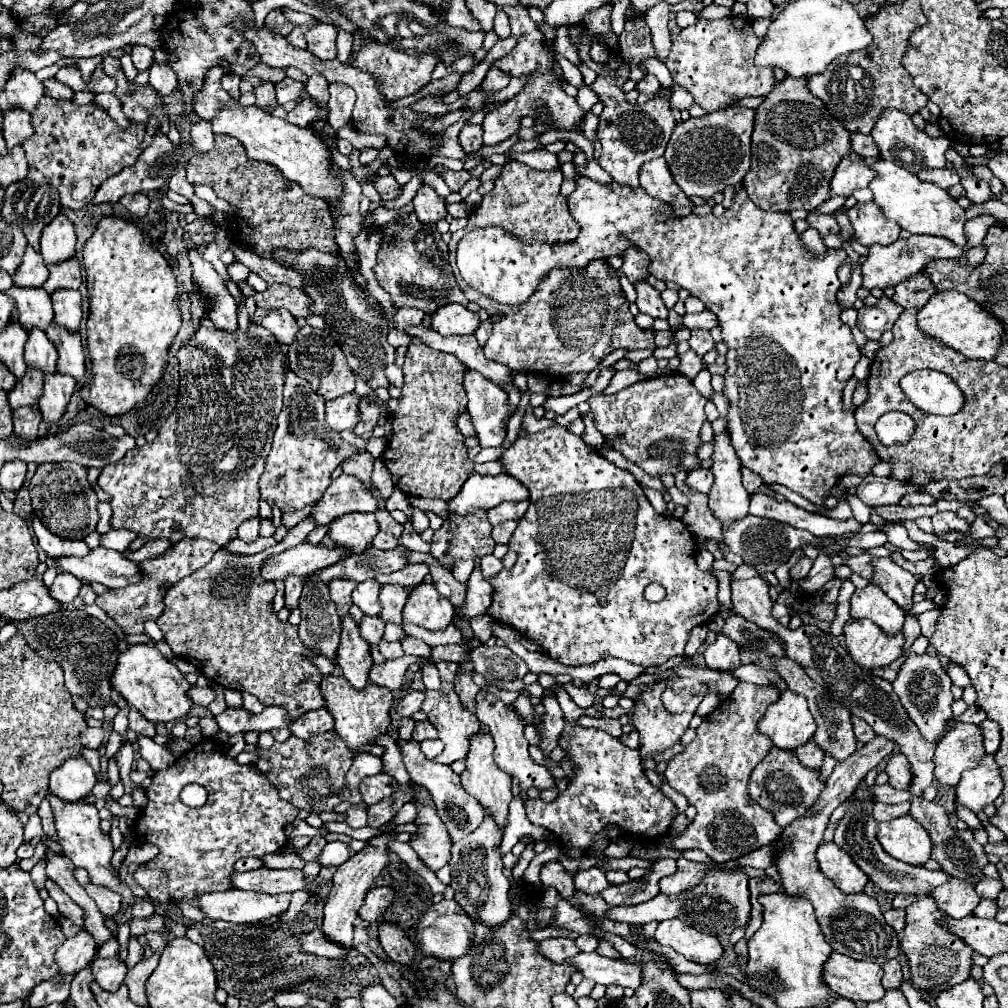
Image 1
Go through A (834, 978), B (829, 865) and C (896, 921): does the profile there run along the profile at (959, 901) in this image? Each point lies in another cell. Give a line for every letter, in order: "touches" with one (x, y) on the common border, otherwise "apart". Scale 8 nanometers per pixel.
A: apart
B: apart
C: apart

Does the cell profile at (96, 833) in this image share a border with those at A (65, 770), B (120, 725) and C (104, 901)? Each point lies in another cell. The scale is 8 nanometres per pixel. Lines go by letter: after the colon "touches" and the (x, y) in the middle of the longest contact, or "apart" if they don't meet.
A: touches (63, 799)
B: apart
C: touches (100, 884)

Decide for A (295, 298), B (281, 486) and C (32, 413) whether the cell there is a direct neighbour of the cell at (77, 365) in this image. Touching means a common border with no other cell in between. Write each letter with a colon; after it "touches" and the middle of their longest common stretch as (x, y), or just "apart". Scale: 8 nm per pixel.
A: apart
B: apart
C: apart

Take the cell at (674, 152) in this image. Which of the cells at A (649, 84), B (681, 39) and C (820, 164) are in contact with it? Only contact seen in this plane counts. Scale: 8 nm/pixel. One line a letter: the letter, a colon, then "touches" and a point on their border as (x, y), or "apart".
A: apart
B: touches (720, 108)
C: touches (750, 146)

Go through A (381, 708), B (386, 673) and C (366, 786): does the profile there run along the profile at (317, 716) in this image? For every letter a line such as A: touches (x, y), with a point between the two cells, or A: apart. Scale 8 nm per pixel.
A: touches (331, 716)
B: apart
C: apart

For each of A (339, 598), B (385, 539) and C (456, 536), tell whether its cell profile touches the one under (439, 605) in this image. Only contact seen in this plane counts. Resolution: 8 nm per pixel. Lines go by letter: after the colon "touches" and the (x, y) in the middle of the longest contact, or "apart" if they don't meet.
A: apart
B: apart
C: apart

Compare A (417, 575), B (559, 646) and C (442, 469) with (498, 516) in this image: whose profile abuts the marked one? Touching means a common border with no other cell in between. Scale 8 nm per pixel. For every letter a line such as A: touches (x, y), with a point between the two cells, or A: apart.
A: apart
B: touches (526, 510)
C: apart

